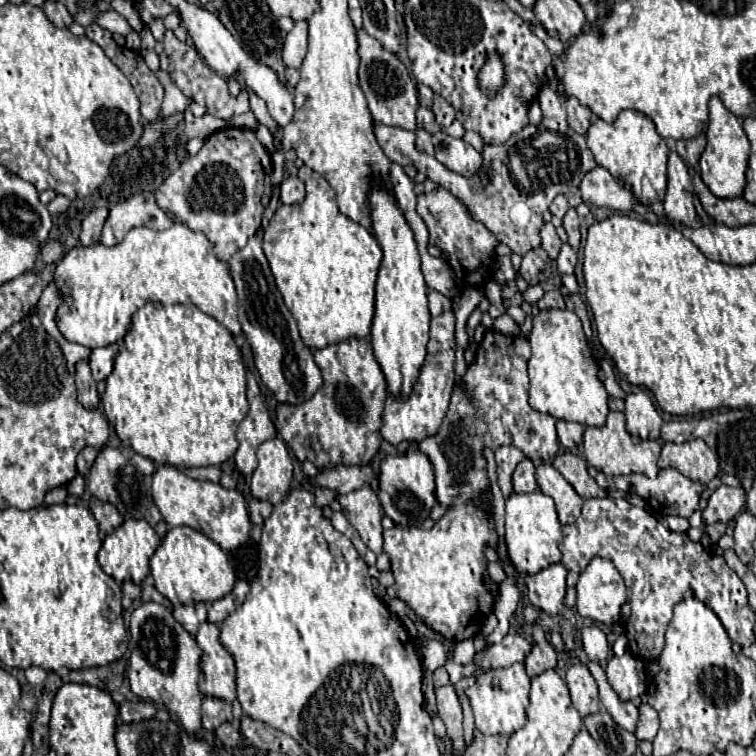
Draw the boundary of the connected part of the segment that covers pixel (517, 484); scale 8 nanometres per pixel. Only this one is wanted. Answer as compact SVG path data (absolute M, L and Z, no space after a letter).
M523 459L515 473L513 473L513 489L515 493L531 493L537 491L537 481L535 481L535 465L531 459Z

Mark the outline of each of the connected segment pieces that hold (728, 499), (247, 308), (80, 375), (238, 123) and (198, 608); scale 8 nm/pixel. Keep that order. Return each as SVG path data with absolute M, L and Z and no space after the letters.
M721 485L719 489L713 491L713 495L709 497L709 505L702 512L702 521L707 523L729 523L747 503L747 493L745 487L729 487L729 485Z
M253 237L245 249L237 251L229 259L229 265L239 297L239 321L251 345L255 367L261 375L261 381L275 393L279 403L287 405L305 403L321 389L323 377L313 361L311 349L301 341L297 323L287 311L281 293L275 287L275 279L261 251L261 241Z
M79 361L75 367L75 383L77 383L77 395L79 401L85 407L97 407L99 405L99 395L97 395L97 383L93 381L91 369L87 361Z
M249 111L249 113L245 113L245 115L237 115L237 117L233 117L233 119L229 119L229 125L233 125L233 127L245 127L245 129L255 129L255 123L257 123L257 119L255 119L255 115Z
M197 603L197 605L189 605L189 607L179 607L173 611L173 615L191 635L195 635L199 625L207 619L207 609L203 603Z

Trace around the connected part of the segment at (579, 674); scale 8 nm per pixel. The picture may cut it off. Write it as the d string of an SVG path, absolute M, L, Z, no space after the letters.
M583 663L571 665L567 669L565 683L571 691L571 701L573 701L575 709L581 713L581 717L599 711L601 703L599 703L599 695L597 695L597 683Z

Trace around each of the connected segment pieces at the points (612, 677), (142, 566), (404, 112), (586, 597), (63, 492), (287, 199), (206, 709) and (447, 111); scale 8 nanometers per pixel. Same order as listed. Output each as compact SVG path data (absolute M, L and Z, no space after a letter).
M633 655L611 657L605 667L605 673L611 687L623 701L635 699L647 691L647 683L645 683L647 677L645 677L643 661Z
M127 519L111 535L105 537L97 559L101 569L107 575L111 575L117 583L123 583L123 581L141 583L149 575L149 559L159 547L159 543L161 543L159 535L153 531L153 527L145 519Z
M363 29L357 31L359 39L359 57L361 57L361 67L359 67L359 87L363 89L367 97L369 111L375 121L381 121L383 125L397 125L399 129L413 131L415 129L415 109L419 107L417 101L417 87L415 79L403 65L403 61L385 51L373 37L369 37Z
M593 557L577 581L575 609L579 615L609 625L619 619L625 601L625 583L621 581L617 567L603 557Z
M55 487L45 495L45 505L55 505L55 503L63 503L67 497L67 487Z
M289 177L281 183L281 201L285 205L295 205L305 199L305 183L299 177Z
M217 697L202 698L202 726L214 731L223 721L231 721L231 705Z
M439 93L433 95L433 105L431 105L431 111L435 115L435 121L441 125L441 127L449 127L455 119L455 109L453 105L449 105L449 101L445 101Z

